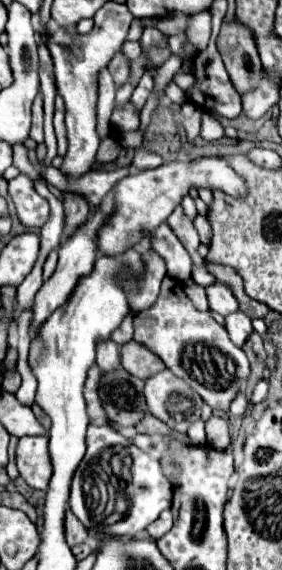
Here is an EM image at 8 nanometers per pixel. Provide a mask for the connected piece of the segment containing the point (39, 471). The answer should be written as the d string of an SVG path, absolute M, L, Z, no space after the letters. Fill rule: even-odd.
M24 436L16 448L16 464L20 476L26 480L30 488L46 490L46 482L50 482L50 454L48 454L48 436Z

